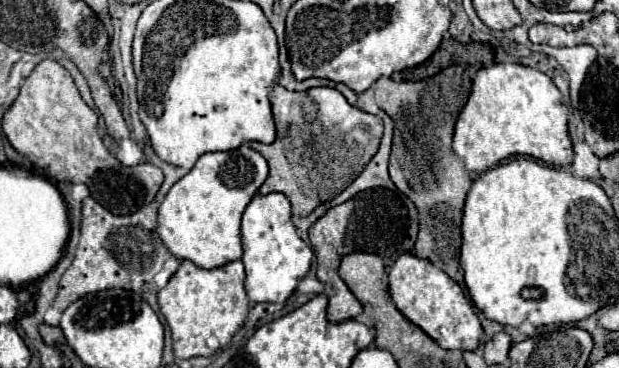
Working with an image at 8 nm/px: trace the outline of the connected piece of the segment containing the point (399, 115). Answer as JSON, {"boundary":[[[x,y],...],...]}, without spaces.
{"boundary":[[[449,66],[419,82],[393,82],[391,78],[379,78],[373,84],[373,90],[377,106],[395,122],[389,176],[419,210],[419,236],[413,254],[429,260],[453,278],[459,270],[463,204],[471,188],[469,172],[451,148],[457,116],[469,96],[465,68]]]}

